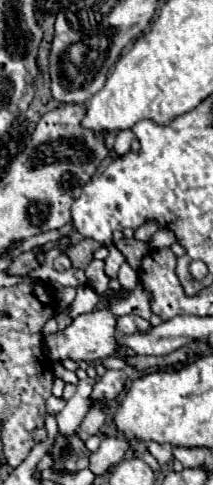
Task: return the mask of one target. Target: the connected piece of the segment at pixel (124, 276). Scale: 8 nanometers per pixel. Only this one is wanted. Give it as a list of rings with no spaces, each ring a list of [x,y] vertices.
[[[124,263],[124,265],[120,267],[120,271],[118,271],[118,281],[120,281],[120,287],[122,287],[124,291],[132,293],[132,291],[136,289],[136,285],[138,285],[138,273],[136,273],[128,263]]]

